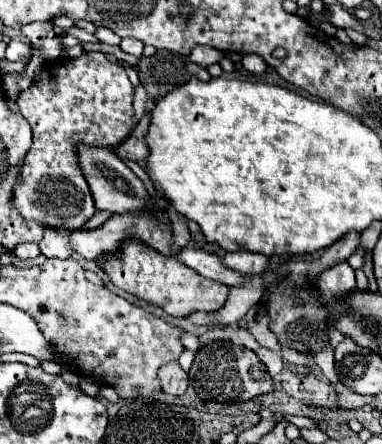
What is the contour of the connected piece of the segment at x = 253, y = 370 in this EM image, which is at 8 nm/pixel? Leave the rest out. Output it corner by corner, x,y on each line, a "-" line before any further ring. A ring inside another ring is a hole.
213,342
203,346
195,356
189,378
201,400
213,400
223,404
247,402
257,396
271,394
275,388
273,378
269,376
265,364
257,358
257,354
245,346
237,346
231,342

